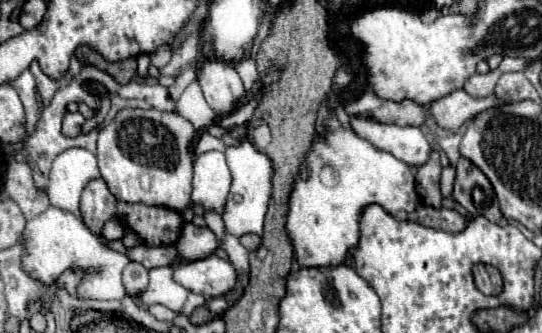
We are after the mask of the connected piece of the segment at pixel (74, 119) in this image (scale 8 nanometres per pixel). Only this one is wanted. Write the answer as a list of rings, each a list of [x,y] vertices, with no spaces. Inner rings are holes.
[[[67,112],[67,114],[63,116],[63,128],[61,128],[61,132],[63,132],[65,136],[77,136],[77,134],[81,132],[83,122],[85,122],[83,114],[79,114],[79,112]]]

